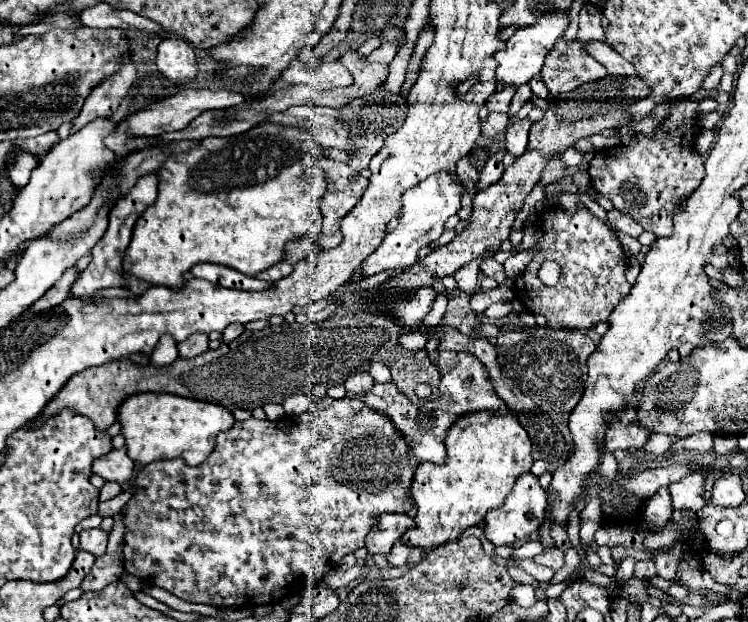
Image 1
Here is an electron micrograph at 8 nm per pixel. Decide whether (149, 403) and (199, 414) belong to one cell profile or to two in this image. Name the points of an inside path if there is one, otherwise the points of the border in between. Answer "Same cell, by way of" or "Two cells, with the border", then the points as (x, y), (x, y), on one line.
Same cell, by way of (190, 407)

